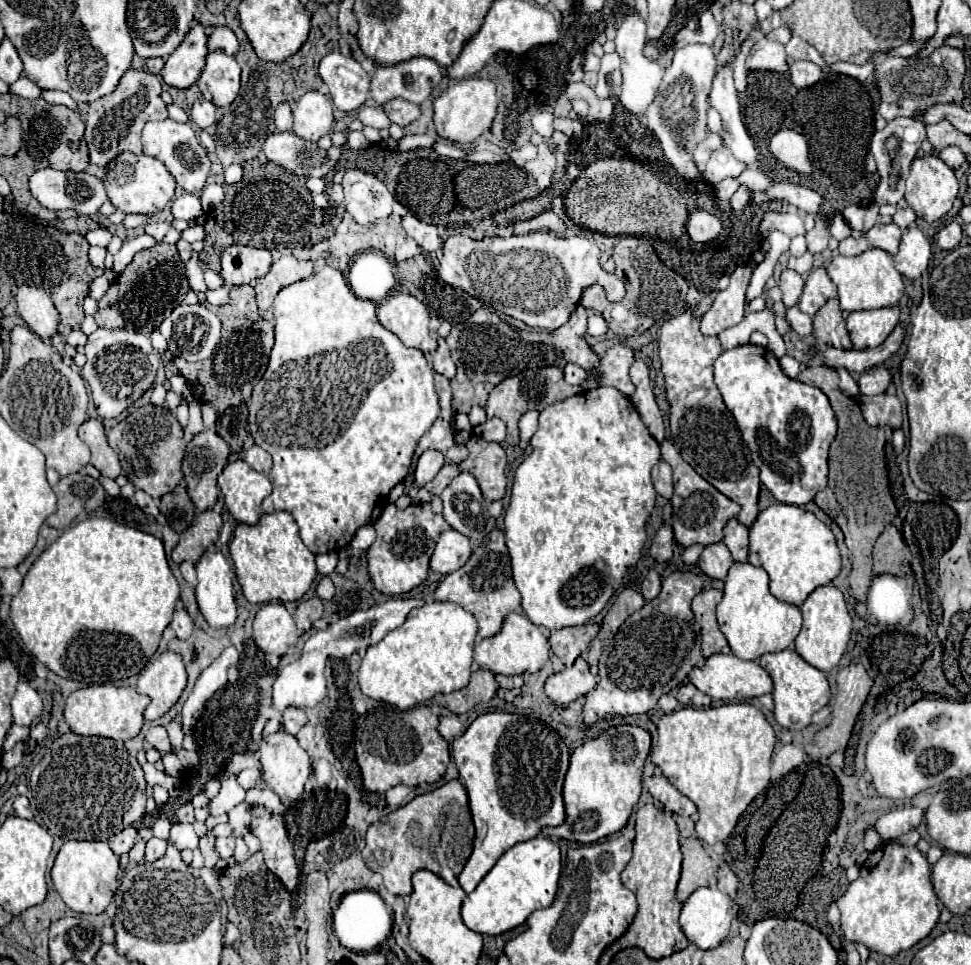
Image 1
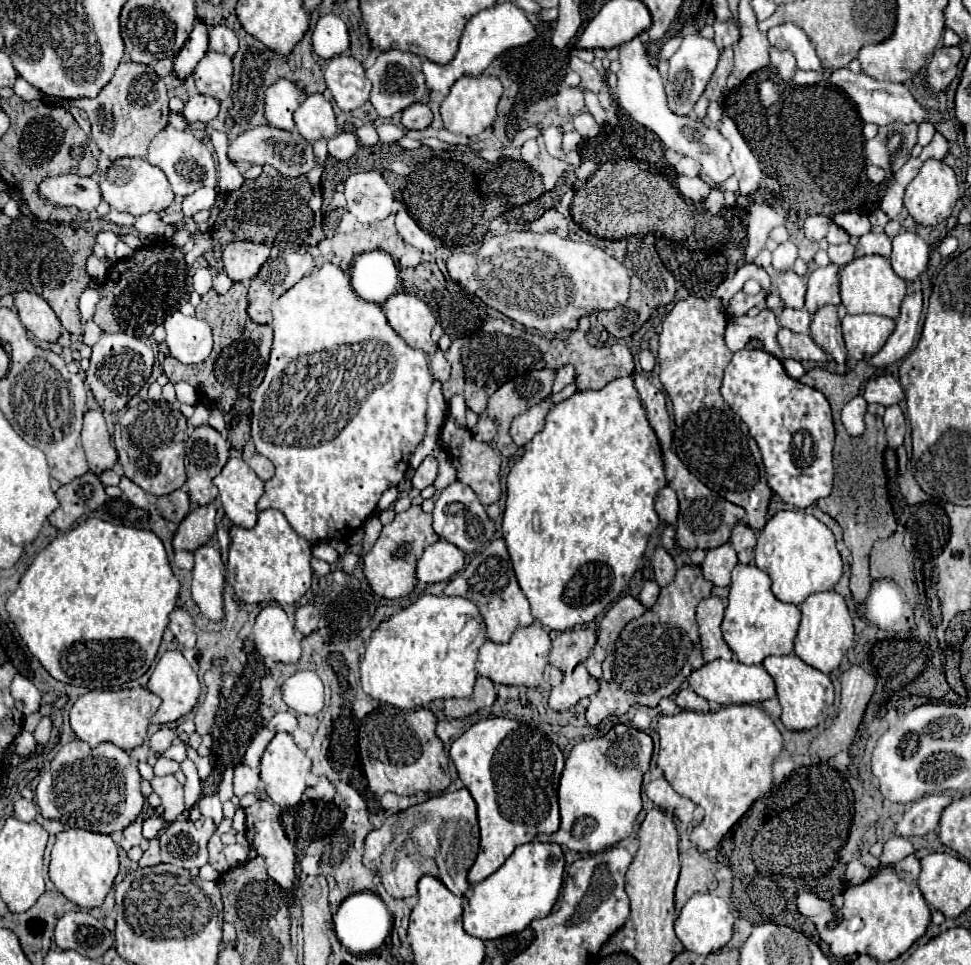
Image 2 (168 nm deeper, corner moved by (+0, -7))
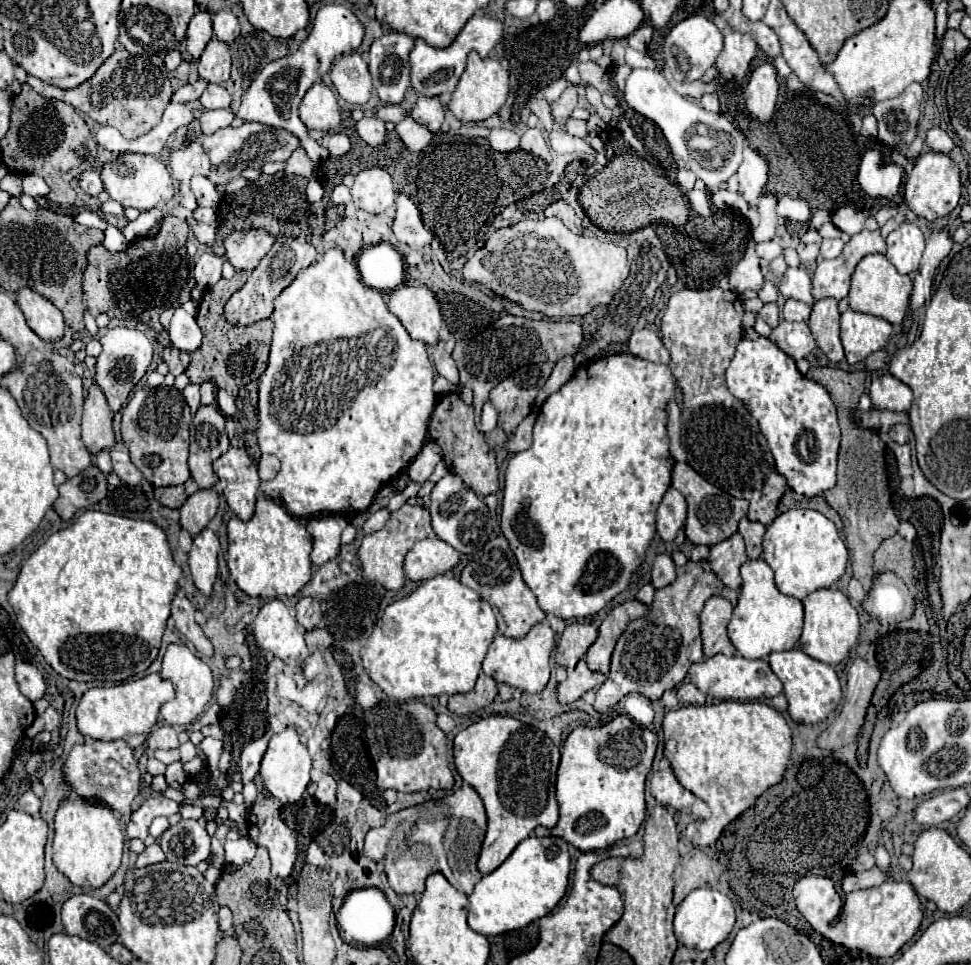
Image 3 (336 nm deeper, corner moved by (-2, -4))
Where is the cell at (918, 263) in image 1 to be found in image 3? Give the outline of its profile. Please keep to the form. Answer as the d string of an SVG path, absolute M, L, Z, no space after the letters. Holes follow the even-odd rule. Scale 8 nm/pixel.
M903 222L897 230L893 230L887 238L887 258L893 262L897 272L911 274L919 268L923 250L925 250L925 238L917 224Z

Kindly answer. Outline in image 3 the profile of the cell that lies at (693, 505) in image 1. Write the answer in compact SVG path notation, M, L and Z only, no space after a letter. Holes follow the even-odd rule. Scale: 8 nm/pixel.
M681 462L675 464L675 468L673 468L673 488L677 488L689 504L685 534L693 544L715 546L715 544L727 540L731 534L737 532L739 520L743 516L747 516L747 508L749 508L747 500L737 500L737 498L729 496L727 492L719 490L717 486L709 484L689 464L681 464Z

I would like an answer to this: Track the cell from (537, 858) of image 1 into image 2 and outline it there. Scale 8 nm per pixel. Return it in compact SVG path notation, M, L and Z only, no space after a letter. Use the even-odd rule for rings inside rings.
M557 843L519 845L491 877L473 887L473 893L467 901L469 907L463 911L465 931L483 941L499 939L503 935L523 931L533 919L547 917L559 897L563 871L565 859Z

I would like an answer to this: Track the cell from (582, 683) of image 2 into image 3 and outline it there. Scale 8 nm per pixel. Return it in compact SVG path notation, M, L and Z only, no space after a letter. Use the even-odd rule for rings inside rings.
M581 660L581 664L575 666L575 670L567 676L565 682L561 682L557 686L557 694L559 694L559 702L561 704L569 704L575 702L581 694L585 694L587 690L595 690L599 688L603 682L603 676L597 672L591 672L585 664L585 660Z

